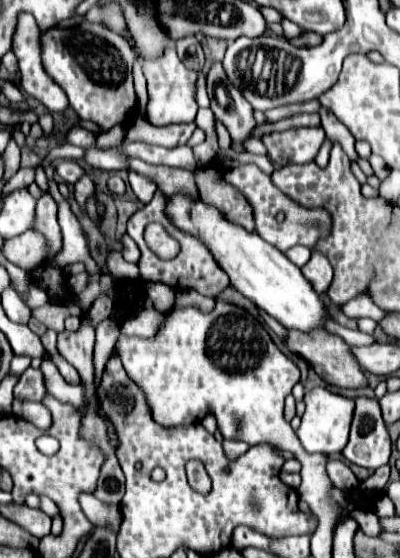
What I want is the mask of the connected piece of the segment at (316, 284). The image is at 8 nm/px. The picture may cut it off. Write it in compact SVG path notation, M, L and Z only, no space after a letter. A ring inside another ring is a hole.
M313 253L313 255L311 255L309 263L301 267L301 273L305 275L305 279L311 281L313 289L315 289L319 295L327 291L331 279L333 279L333 269L331 269L331 265L329 265L327 259L325 259L323 255L319 255L319 253Z

